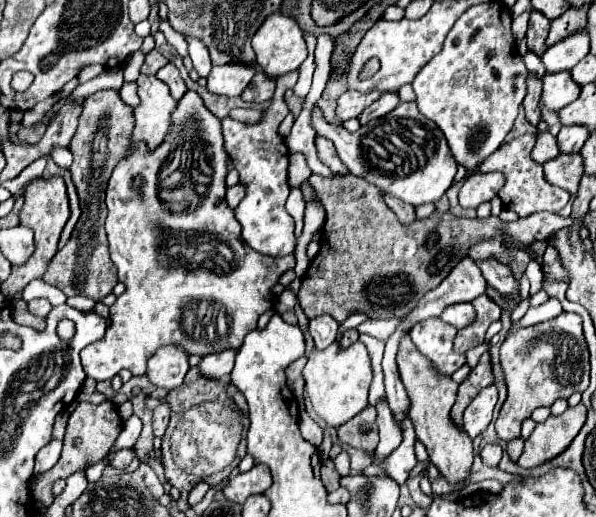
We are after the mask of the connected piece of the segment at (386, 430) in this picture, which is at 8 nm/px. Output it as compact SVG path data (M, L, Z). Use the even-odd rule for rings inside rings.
M384 397L376 403L376 411L378 411L376 423L380 427L380 443L376 447L376 455L378 459L384 459L402 443L402 429L394 423L394 419L390 419L392 413Z

